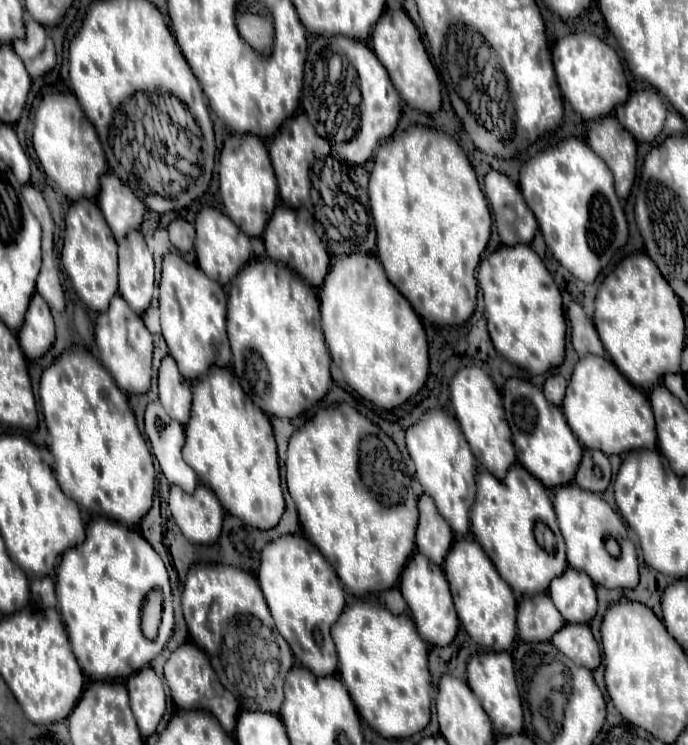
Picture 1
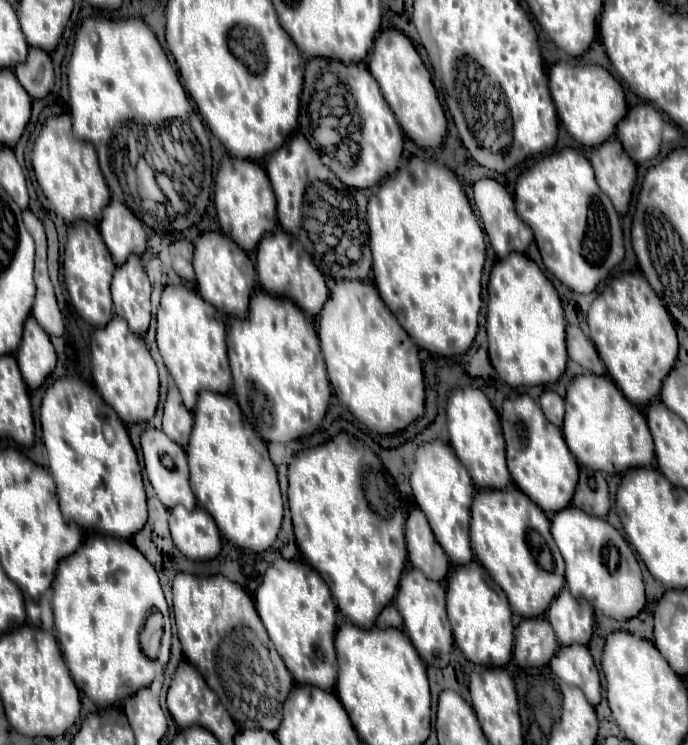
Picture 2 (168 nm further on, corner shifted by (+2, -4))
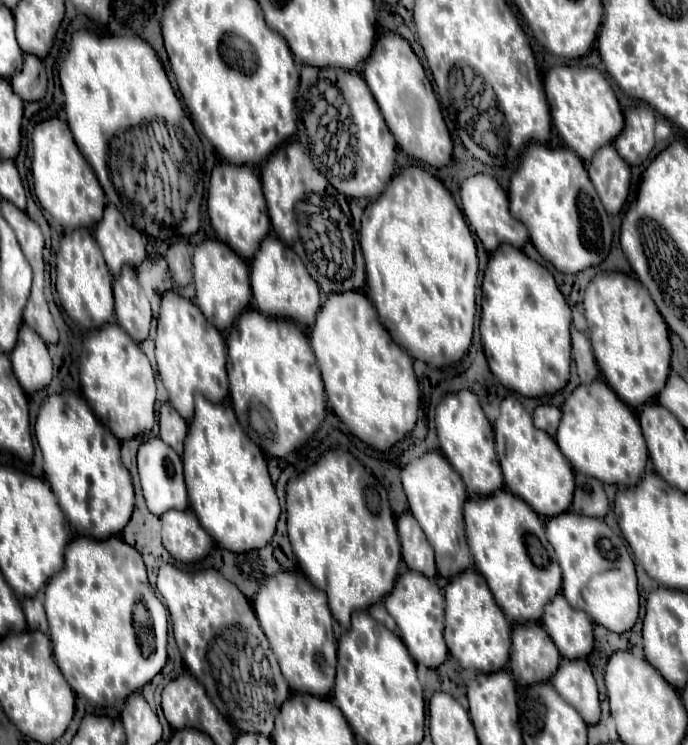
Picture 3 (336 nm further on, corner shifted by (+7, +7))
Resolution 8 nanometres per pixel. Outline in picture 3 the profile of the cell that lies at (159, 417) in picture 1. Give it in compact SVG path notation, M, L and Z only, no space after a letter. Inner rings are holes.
M152 437L140 445L140 449L138 449L138 477L142 483L142 495L144 495L144 501L146 501L146 507L150 513L162 517L170 509L176 509L176 511L188 509L188 493L184 489L182 461L158 437Z

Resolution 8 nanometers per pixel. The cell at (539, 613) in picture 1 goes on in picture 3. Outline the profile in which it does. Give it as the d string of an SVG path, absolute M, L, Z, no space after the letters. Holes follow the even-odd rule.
M516 625L512 631L510 669L518 685L528 687L550 679L562 657L542 625Z

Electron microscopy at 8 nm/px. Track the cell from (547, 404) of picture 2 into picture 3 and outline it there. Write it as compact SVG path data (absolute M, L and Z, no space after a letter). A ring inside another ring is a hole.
M540 405L534 411L534 427L546 431L550 437L554 437L558 423L560 423L560 409L552 407L552 405Z

